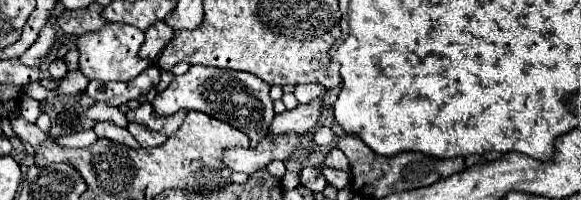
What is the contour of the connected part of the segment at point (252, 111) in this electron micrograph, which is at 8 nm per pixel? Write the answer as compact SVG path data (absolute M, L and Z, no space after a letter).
M191 66L183 76L177 76L171 86L157 94L153 108L159 116L175 114L177 110L199 110L217 120L223 120L237 130L245 132L251 140L251 146L257 146L261 138L267 136L269 124L273 120L273 100L269 98L269 84L249 72L239 70L219 70L207 66Z

